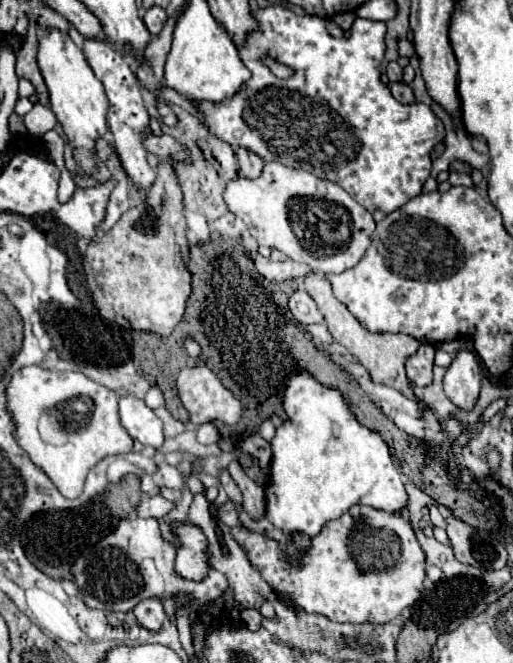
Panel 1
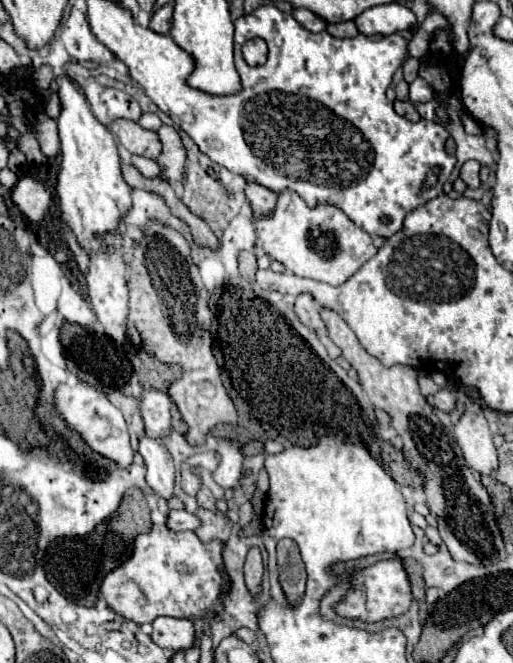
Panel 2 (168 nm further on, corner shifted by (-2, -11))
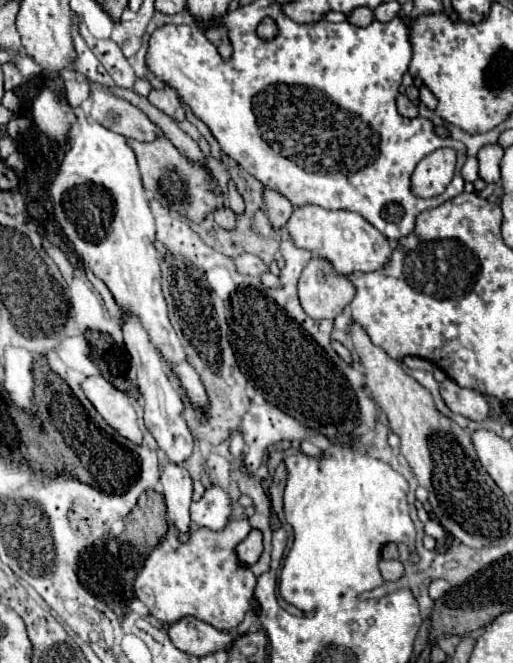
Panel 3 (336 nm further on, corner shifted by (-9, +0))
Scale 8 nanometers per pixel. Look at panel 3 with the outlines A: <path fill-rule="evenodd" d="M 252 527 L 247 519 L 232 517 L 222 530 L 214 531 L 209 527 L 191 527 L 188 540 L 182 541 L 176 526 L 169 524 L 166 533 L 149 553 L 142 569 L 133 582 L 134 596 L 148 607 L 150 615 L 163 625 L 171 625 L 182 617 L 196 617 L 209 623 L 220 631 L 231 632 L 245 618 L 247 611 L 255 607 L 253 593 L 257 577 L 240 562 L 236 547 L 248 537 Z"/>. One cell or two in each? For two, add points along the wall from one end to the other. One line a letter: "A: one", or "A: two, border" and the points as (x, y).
A: one

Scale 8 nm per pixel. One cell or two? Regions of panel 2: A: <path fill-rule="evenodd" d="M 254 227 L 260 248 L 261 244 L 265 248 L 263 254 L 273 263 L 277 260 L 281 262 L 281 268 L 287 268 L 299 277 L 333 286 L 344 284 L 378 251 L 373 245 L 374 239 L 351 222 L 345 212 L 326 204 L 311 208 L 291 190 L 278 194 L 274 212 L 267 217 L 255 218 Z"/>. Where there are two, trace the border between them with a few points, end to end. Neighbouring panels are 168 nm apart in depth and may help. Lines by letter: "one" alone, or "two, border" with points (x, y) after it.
A: one

